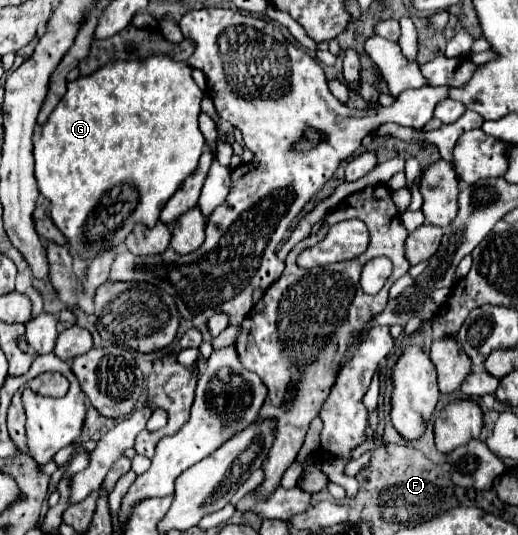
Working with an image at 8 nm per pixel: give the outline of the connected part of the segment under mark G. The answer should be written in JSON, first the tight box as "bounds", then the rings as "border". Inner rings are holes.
{"bounds":[33,55,207,261],"border":[[[153,55],[149,59],[129,59],[129,61],[111,61],[105,67],[97,69],[93,75],[79,77],[71,83],[67,83],[67,93],[57,103],[53,113],[47,117],[47,121],[39,127],[39,133],[33,139],[33,155],[35,155],[35,177],[39,185],[39,193],[51,201],[51,219],[57,225],[57,229],[65,235],[73,257],[79,257],[83,261],[91,261],[101,251],[117,249],[125,243],[125,237],[133,231],[135,223],[143,223],[145,227],[153,227],[153,223],[159,221],[159,213],[169,201],[169,197],[179,189],[179,185],[193,175],[197,169],[197,161],[205,149],[205,137],[199,131],[197,115],[201,111],[201,101],[207,95],[205,89],[201,89],[193,77],[193,67],[183,61],[173,61],[167,55]]]}

